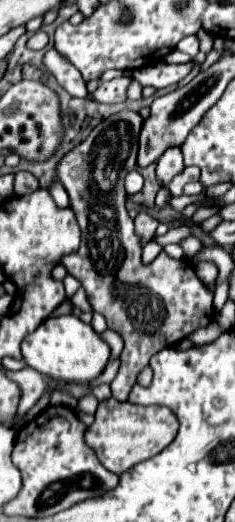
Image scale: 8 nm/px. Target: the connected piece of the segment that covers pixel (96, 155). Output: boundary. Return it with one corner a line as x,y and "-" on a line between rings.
118,112
102,120
90,136
72,148
56,166
56,176
70,196
80,230
80,250
64,256
68,274
76,276
88,296
88,302
100,312
108,328
124,336
120,370
112,380
112,396
126,400
142,368
160,348
174,346
214,318
214,290
208,290
194,272
190,260
172,260
166,252
152,264
140,264
140,240
134,234
134,220
128,216
124,178
136,168
138,132
142,116
138,112

